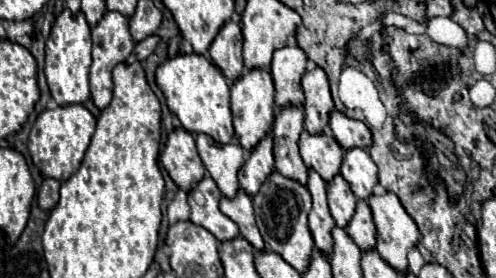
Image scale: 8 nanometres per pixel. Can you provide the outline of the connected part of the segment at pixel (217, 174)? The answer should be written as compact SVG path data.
M196 133L196 147L206 171L216 181L220 191L232 197L238 191L236 173L244 163L244 149L240 147L240 143L232 141L226 145L218 145L212 137Z

